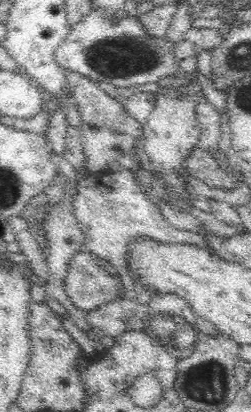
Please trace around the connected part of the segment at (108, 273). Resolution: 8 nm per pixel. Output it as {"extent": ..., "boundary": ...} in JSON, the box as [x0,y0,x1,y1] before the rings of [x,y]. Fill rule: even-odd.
{"extent":[63,253,121,311],"boundary":[[[76,253],[63,283],[73,305],[91,311],[121,296],[121,278],[115,268],[95,254]]]}

